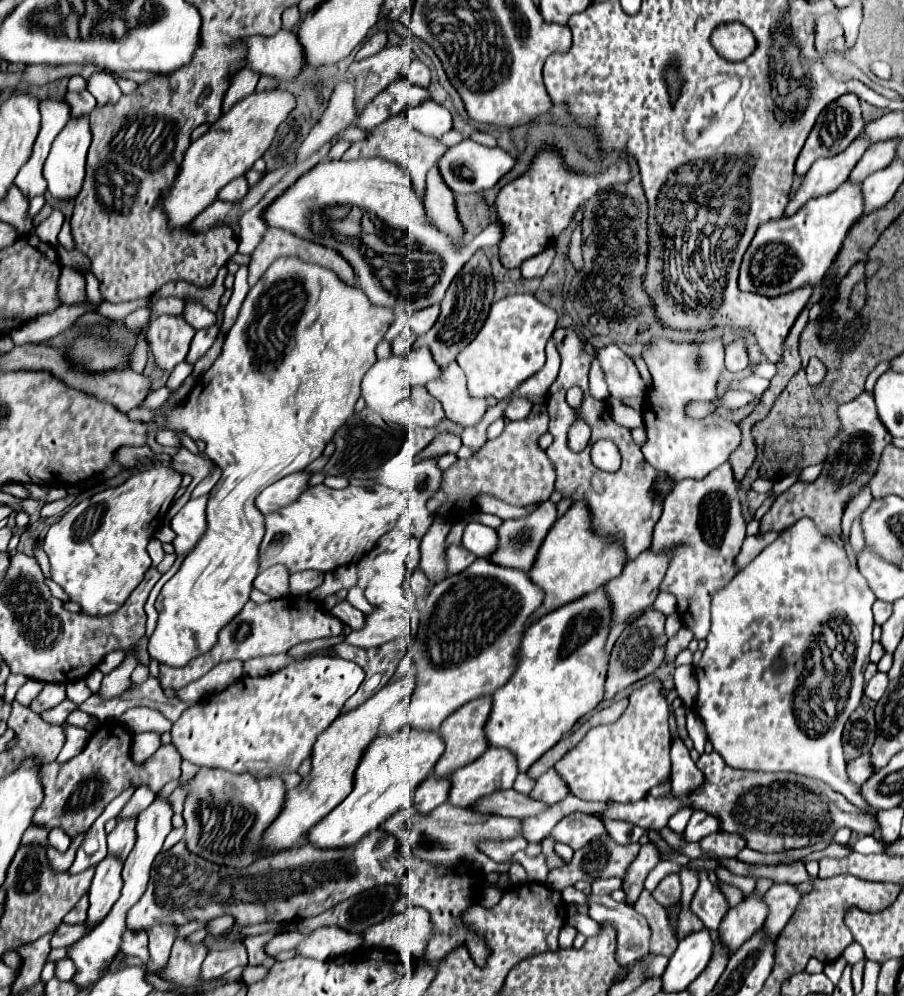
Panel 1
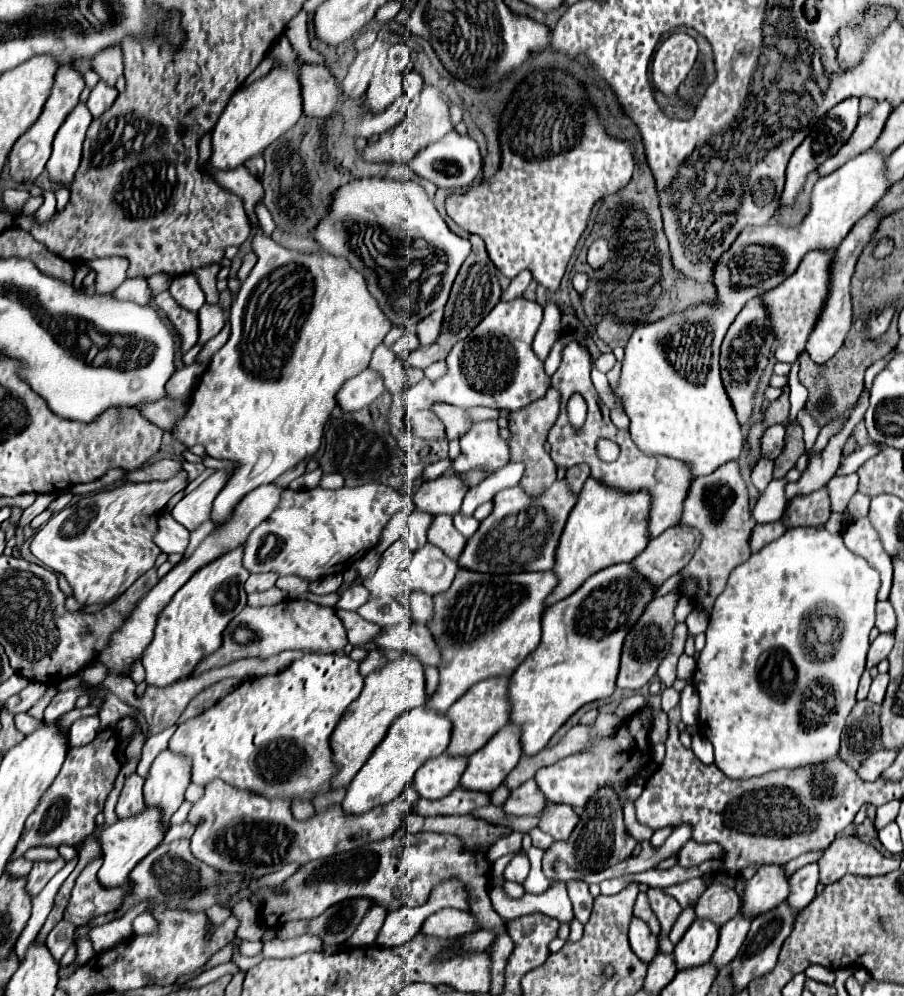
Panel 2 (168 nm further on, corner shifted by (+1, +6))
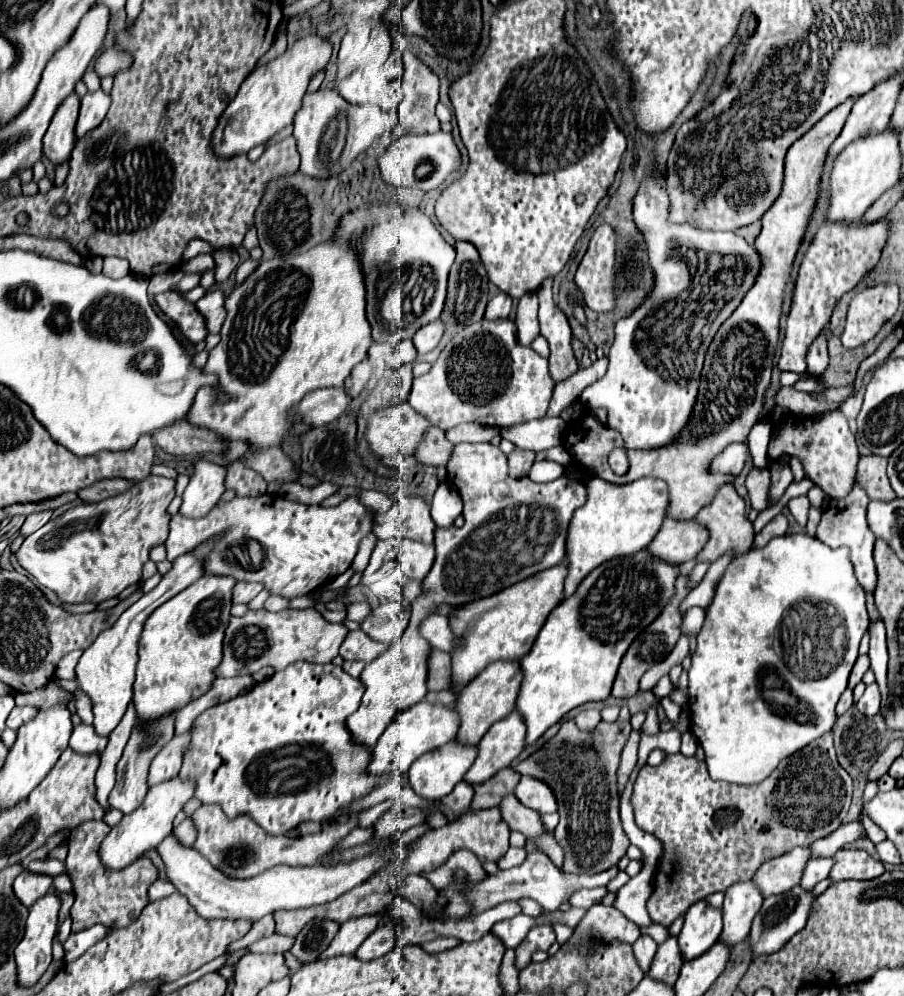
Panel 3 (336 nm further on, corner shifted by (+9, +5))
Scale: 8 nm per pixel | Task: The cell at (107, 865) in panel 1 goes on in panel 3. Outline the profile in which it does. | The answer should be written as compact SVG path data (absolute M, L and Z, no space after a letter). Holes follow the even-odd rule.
M176 775L170 781L150 787L142 805L134 813L124 815L120 825L112 827L110 835L106 835L106 839L102 841L102 847L100 847L102 863L110 869L122 869L122 867L130 865L132 861L136 861L144 851L154 849L172 831L172 821L174 821L176 813L182 811L184 803L192 797L194 797L194 781L182 779L180 775Z

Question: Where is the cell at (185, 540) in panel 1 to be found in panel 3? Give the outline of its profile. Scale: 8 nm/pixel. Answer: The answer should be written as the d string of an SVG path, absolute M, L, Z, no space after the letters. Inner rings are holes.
M200 459L194 465L194 475L190 477L190 483L184 491L184 503L180 507L180 513L186 517L202 517L206 515L214 503L218 503L218 499L222 497L222 493L226 491L224 487L224 477L226 477L226 469L210 463L206 459Z

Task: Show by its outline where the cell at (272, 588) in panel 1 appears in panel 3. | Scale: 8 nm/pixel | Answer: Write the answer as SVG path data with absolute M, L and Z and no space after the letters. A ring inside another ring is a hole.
M236 583L232 589L232 603L250 603L262 589L260 583Z

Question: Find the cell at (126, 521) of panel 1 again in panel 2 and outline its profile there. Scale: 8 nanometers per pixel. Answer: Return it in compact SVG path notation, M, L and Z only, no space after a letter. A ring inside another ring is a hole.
M186 472L176 474L170 480L154 480L154 482L124 482L112 490L86 494L78 504L66 506L58 514L54 514L48 524L44 524L32 544L32 554L48 568L66 576L72 592L80 604L108 604L126 592L132 582L138 580L146 570L154 566L160 548L154 544L154 534L158 530L158 516L166 502L180 490L186 488Z

